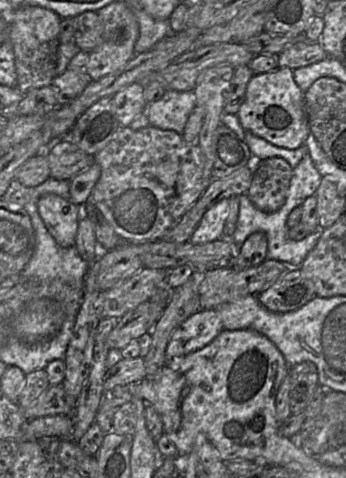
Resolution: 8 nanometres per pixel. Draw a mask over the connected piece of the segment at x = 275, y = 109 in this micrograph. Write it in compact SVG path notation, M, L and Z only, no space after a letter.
M286 66L253 75L247 84L244 101L236 114L244 130L278 147L296 149L305 144L311 132L304 108L304 92L295 83L293 70Z

